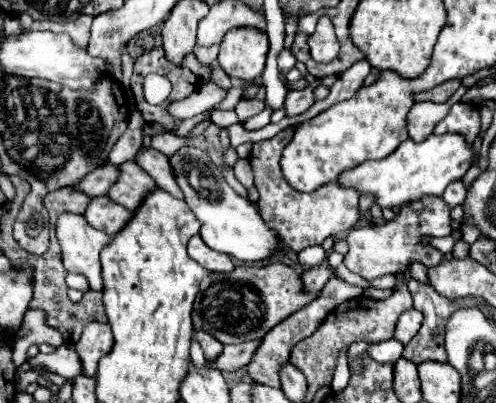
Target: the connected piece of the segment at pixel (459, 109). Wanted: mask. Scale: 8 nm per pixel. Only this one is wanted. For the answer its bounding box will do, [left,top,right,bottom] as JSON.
[434,103,480,145]

